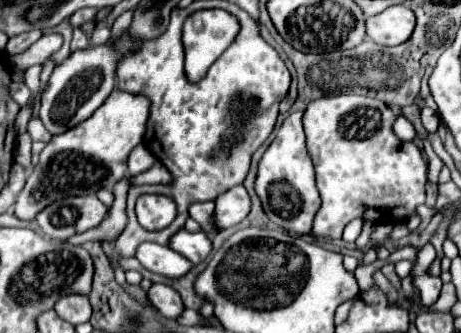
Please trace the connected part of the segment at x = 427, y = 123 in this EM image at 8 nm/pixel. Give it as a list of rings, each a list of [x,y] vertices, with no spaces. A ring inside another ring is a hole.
[[[429,107],[421,109],[421,123],[429,133],[435,133],[435,117],[437,117],[437,113],[433,109]]]

